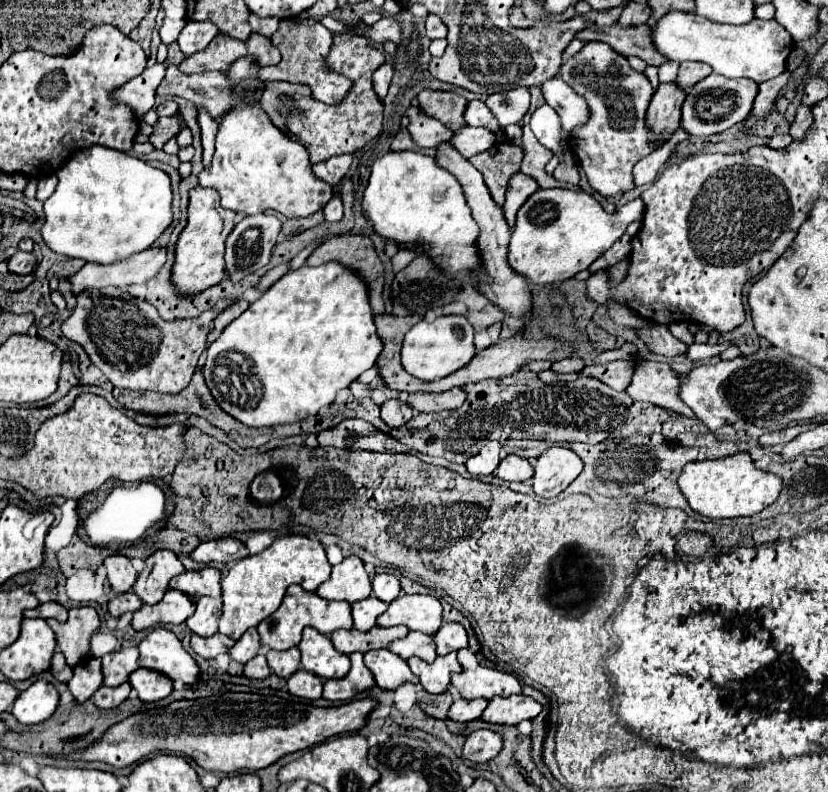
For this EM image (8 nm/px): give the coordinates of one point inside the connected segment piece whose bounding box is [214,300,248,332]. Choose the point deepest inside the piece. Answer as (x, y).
(226, 316)

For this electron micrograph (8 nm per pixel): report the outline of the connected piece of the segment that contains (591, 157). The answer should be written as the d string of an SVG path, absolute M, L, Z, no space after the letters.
M586 42L586 46L578 54L574 54L570 60L562 64L560 76L564 82L568 82L568 86L576 94L582 94L582 98L588 102L588 108L590 108L588 124L578 126L570 140L570 148L576 154L582 170L586 172L590 186L602 196L618 196L618 194L632 190L634 188L634 182L632 182L634 164L654 150L648 142L652 138L652 132L646 128L646 108L650 104L650 96L654 94L648 78L632 70L624 56L620 56L608 44L602 44L602 42Z

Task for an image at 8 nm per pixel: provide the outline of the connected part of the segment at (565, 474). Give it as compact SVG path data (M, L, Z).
M564 446L548 448L534 464L532 488L542 498L556 498L582 472L582 460Z

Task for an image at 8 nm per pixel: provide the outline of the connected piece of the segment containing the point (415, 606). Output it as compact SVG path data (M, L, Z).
M412 594L396 598L388 610L378 618L380 628L406 626L408 630L418 630L428 636L434 636L442 626L442 604L434 596Z

